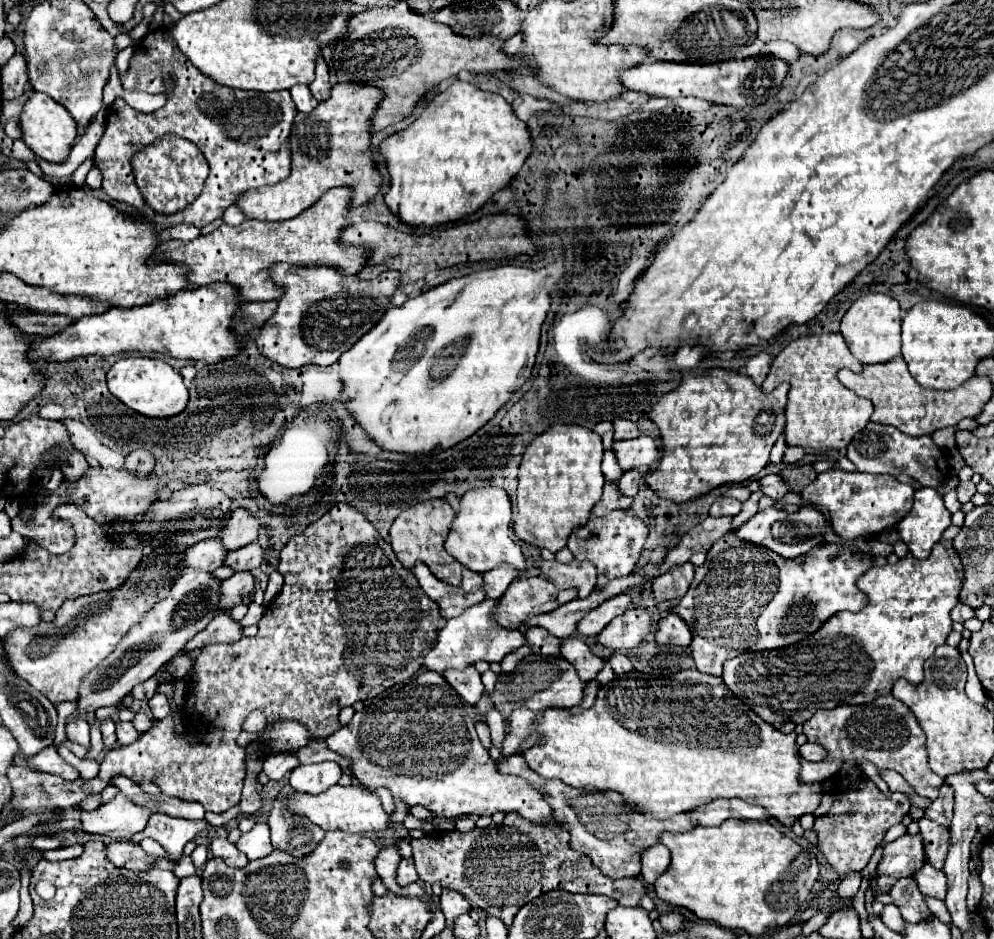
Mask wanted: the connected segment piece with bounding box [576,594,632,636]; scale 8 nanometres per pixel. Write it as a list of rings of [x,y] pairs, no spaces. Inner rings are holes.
[[[622,594],[622,596],[612,596],[612,600],[604,600],[604,604],[592,608],[590,612],[586,612],[580,620],[580,624],[576,624],[576,632],[582,636],[596,636],[600,634],[608,622],[612,622],[618,614],[622,614],[628,606],[632,604],[630,594]]]

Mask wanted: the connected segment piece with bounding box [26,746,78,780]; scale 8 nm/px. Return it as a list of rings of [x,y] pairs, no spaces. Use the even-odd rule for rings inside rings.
[[[52,746],[44,748],[44,750],[38,752],[36,756],[26,758],[26,764],[28,764],[30,768],[38,768],[40,772],[58,774],[58,776],[62,776],[62,778],[66,778],[66,780],[76,780],[76,778],[78,778],[78,770],[72,768],[70,764],[66,764],[66,762],[58,756],[56,748],[52,748]]]

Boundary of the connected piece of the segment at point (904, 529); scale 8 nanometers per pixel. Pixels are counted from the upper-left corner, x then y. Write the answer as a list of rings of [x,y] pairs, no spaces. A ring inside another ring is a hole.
[[[918,488],[912,510],[896,528],[900,538],[908,544],[912,556],[928,558],[932,546],[940,542],[942,532],[948,526],[950,512],[944,506],[942,494],[934,488]]]

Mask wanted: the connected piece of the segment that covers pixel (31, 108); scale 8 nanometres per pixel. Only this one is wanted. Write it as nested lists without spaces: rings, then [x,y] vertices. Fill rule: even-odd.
[[[28,90],[28,100],[24,102],[24,108],[20,114],[20,132],[22,132],[22,140],[26,142],[26,146],[34,154],[38,154],[42,160],[62,162],[62,160],[66,160],[66,156],[74,144],[76,122],[66,112],[66,108],[56,104],[50,96],[36,92],[36,90]]]

